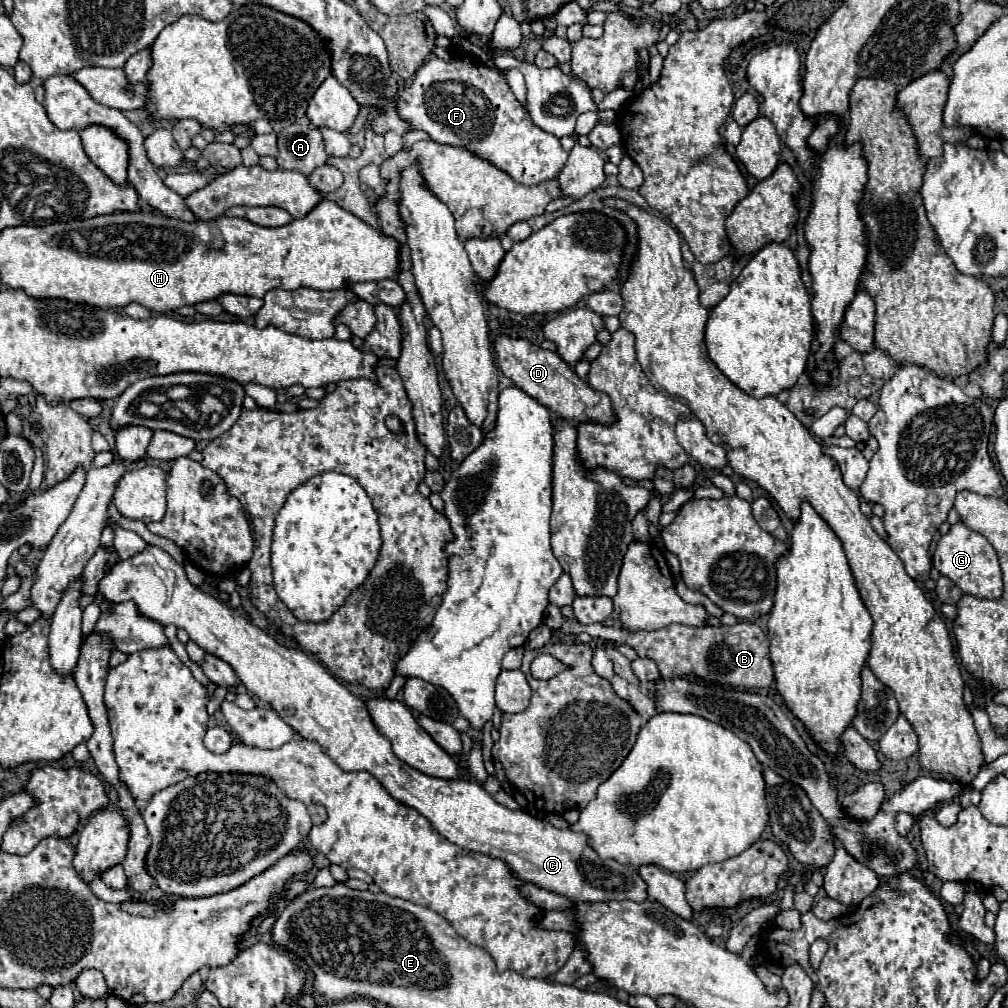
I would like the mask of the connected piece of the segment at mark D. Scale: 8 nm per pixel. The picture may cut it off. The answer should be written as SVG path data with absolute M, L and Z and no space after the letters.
M500 335L494 341L494 353L496 353L494 363L498 363L498 369L508 379L512 379L514 385L524 389L528 395L532 395L536 401L546 405L550 411L562 415L564 419L568 419L568 421L574 419L576 423L592 419L592 421L598 421L604 425L614 421L614 413L612 413L612 405L610 405L608 395L594 391L554 351L546 351L540 345L530 343L528 339L512 339L508 335Z

